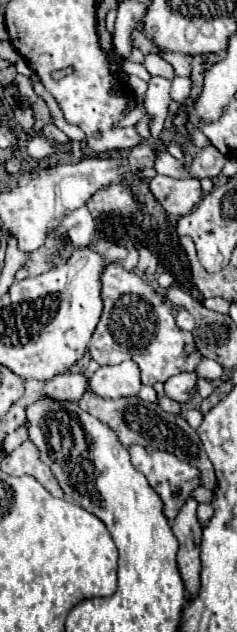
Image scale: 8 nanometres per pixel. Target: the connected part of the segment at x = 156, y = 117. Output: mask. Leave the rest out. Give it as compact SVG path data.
M152 76L148 82L148 92L144 98L144 110L150 117L150 133L152 137L158 138L164 128L164 118L170 104L170 86L172 82L160 76Z

